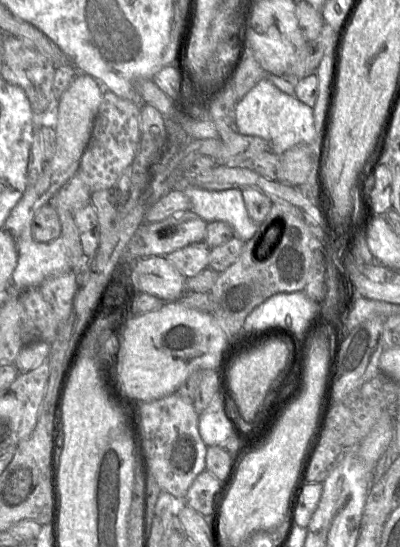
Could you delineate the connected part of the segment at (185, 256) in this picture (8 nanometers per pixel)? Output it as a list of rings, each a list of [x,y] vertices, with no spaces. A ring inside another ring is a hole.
[[[203,242],[182,247],[168,255],[166,259],[186,278],[191,278],[209,265],[211,248]]]

